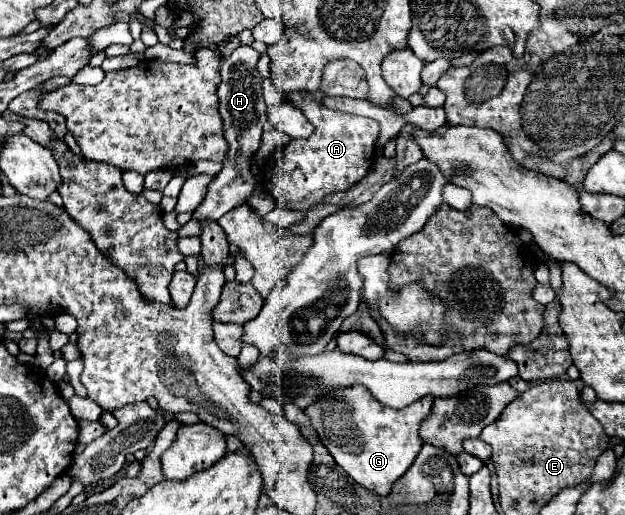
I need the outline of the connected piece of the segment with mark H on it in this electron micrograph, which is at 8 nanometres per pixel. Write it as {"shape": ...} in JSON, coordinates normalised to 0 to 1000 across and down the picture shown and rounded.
{"shape":[[[379,91],[363,115],[354,122],[354,165],[350,165],[350,219],[357,231],[360,247],[360,270],[366,278],[366,293],[357,313],[357,332],[341,348],[341,355],[331,367],[328,390],[315,402],[309,414],[309,425],[286,445],[286,460],[318,460],[322,441],[318,425],[338,425],[347,429],[357,421],[363,410],[373,402],[382,402],[386,394],[395,394],[402,383],[411,348],[402,340],[402,305],[405,297],[418,285],[418,258],[421,243],[427,235],[427,216],[424,216],[424,196],[421,196],[421,177],[418,177],[418,146],[408,134],[408,122],[414,115],[414,103],[405,91]]]}

